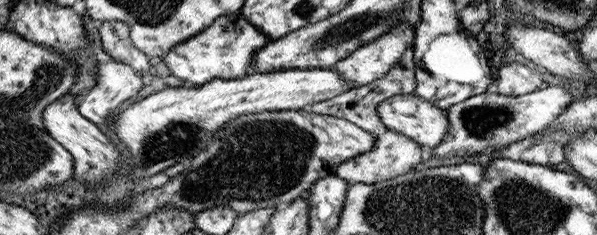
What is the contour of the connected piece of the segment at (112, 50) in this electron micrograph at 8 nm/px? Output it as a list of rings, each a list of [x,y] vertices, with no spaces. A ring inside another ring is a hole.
[[[119,20],[103,22],[99,28],[99,38],[105,52],[113,59],[132,66],[139,75],[148,75],[153,61],[132,43],[131,27]]]

